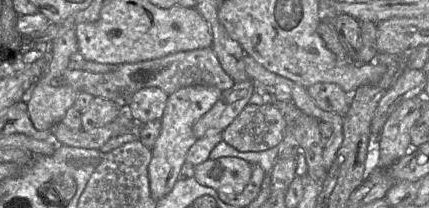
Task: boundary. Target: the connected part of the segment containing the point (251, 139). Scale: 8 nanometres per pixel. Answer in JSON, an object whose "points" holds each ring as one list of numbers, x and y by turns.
{"points":[[248,103,222,132,222,139,240,152,260,152,279,145,285,136,286,120,272,103]]}

